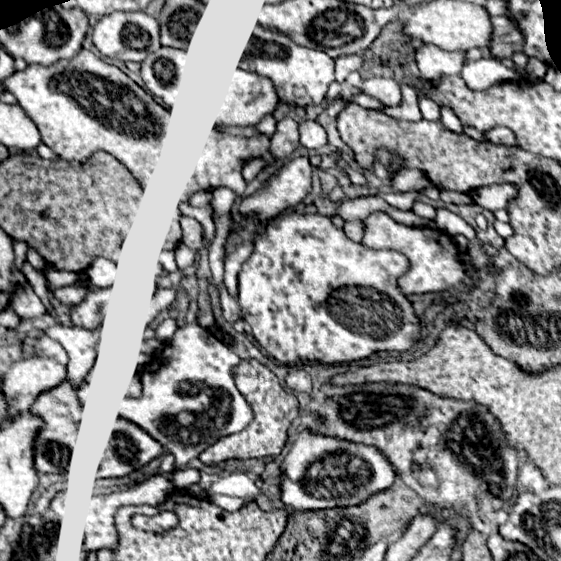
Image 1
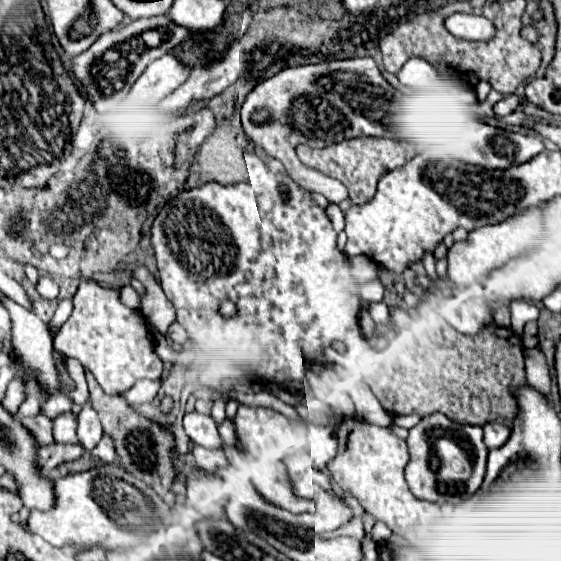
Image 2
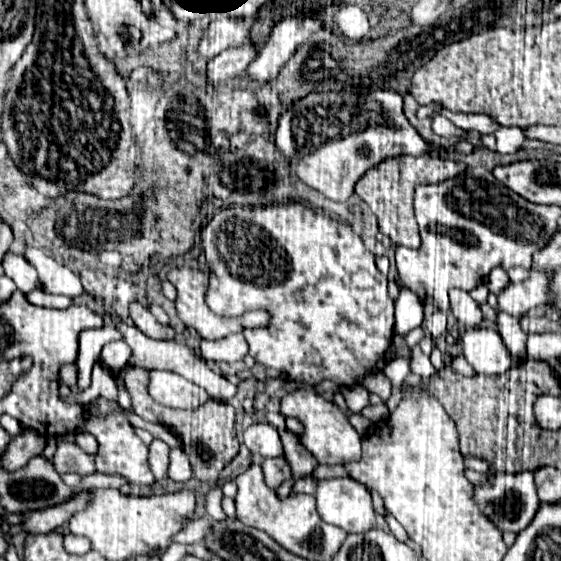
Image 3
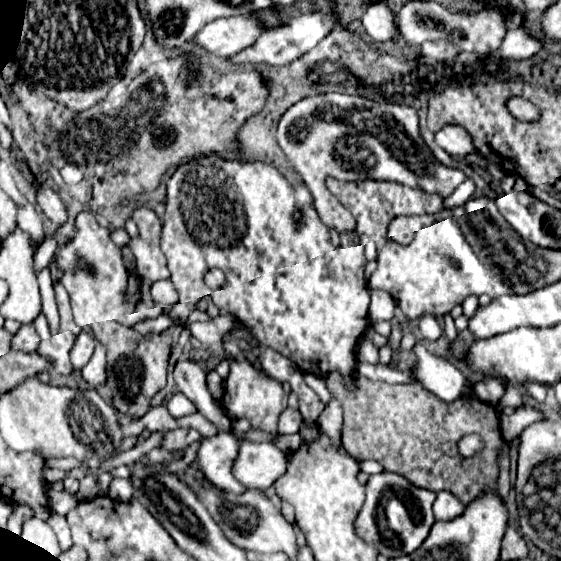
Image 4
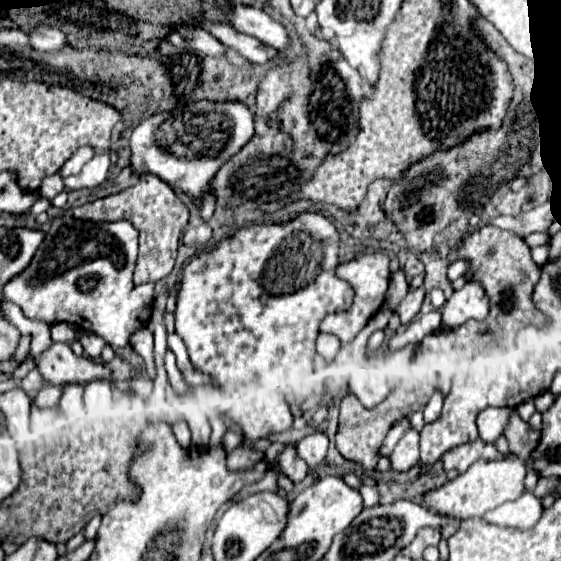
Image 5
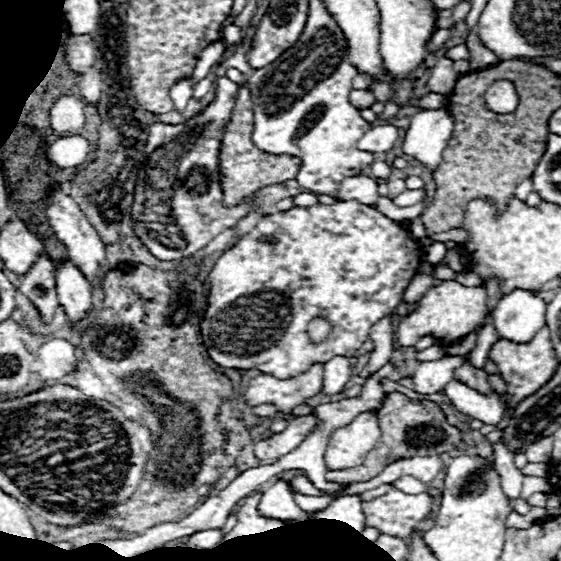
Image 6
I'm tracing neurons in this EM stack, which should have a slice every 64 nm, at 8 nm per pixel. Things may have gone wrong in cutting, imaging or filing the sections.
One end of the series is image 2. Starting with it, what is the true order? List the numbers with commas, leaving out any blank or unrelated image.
2, 4, 6, 3, 5, 1

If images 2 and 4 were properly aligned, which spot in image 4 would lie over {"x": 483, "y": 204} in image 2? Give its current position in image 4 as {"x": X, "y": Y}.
{"x": 516, "y": 272}

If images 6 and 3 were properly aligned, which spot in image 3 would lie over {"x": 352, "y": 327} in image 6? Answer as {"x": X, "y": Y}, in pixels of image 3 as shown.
{"x": 279, "y": 348}

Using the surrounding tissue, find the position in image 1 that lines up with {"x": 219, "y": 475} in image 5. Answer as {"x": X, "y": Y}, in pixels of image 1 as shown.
{"x": 222, "y": 156}

